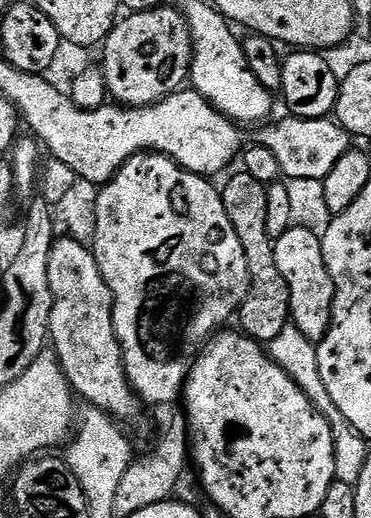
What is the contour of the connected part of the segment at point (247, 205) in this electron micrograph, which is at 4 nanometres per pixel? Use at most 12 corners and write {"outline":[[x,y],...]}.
{"outline":[[249,173],[221,189],[245,251],[242,332],[270,343],[290,322],[268,235],[267,188]]}

